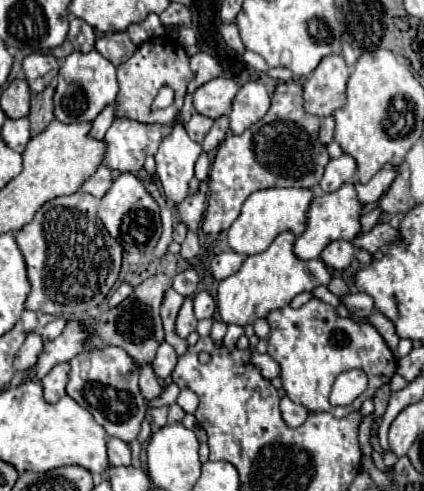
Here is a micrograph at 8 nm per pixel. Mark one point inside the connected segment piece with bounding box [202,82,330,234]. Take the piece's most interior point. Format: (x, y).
(282, 149)

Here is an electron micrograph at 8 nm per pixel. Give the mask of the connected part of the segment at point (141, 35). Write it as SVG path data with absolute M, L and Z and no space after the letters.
M132 24L132 26L128 26L128 30L126 30L128 34L130 34L130 38L132 38L132 42L136 44L136 46L140 46L142 42L146 42L148 40L148 34L142 30L142 26L140 24Z

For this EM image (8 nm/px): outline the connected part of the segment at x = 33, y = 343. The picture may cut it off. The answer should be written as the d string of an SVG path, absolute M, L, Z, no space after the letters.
M30 332L30 334L26 336L24 344L20 346L18 354L16 354L16 360L14 360L16 370L26 372L28 368L32 368L32 366L36 364L36 360L38 360L38 354L40 354L40 352L42 352L42 338L40 338L40 334Z

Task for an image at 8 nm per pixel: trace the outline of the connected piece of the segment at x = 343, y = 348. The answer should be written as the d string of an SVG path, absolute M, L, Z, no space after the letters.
M310 298L298 310L286 306L270 312L270 340L268 340L268 354L280 364L282 368L282 384L290 400L306 406L310 412L332 412L332 404L328 400L332 384L338 374L360 368L368 376L368 388L350 404L340 406L340 418L358 410L366 398L372 398L374 390L388 384L394 370L396 358L386 346L384 338L372 324L356 324L350 318L338 316L336 308L318 300Z

